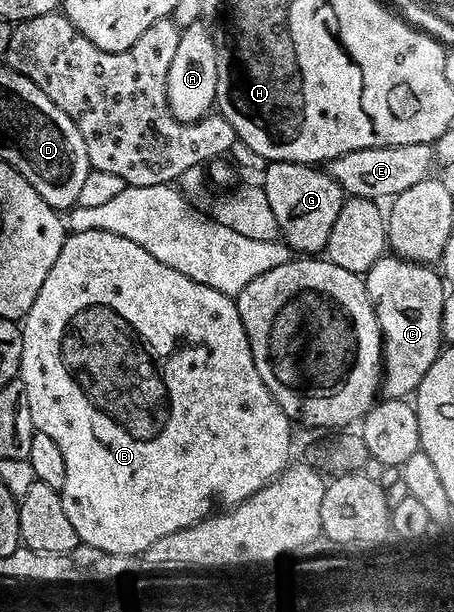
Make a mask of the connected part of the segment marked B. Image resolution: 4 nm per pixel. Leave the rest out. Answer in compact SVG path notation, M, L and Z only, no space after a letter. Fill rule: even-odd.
M81 231L64 236L61 255L57 255L57 263L49 267L49 275L45 275L45 283L41 283L41 291L37 291L37 299L33 299L33 307L21 318L21 332L23 342L21 343L21 363L19 364L18 380L23 382L25 395L29 399L29 415L33 415L33 423L38 432L49 435L57 447L61 447L61 455L65 455L65 483L61 490L65 515L69 515L69 523L73 523L73 531L77 531L80 542L89 547L100 548L103 552L111 552L113 555L133 555L144 553L147 547L182 528L197 524L204 517L210 517L216 511L226 510L228 507L240 505L249 495L253 495L261 487L265 487L274 477L278 477L284 469L288 468L291 457L291 428L293 422L290 417L281 411L277 399L265 387L261 375L257 375L257 367L253 363L253 351L249 347L249 339L245 335L245 327L241 323L239 308L228 294L221 291L213 291L213 287L205 287L205 283L197 283L189 279L189 275L181 275L181 271L173 271L173 267L165 267L145 247L137 247L133 239L125 239L121 235L113 235L113 231Z

